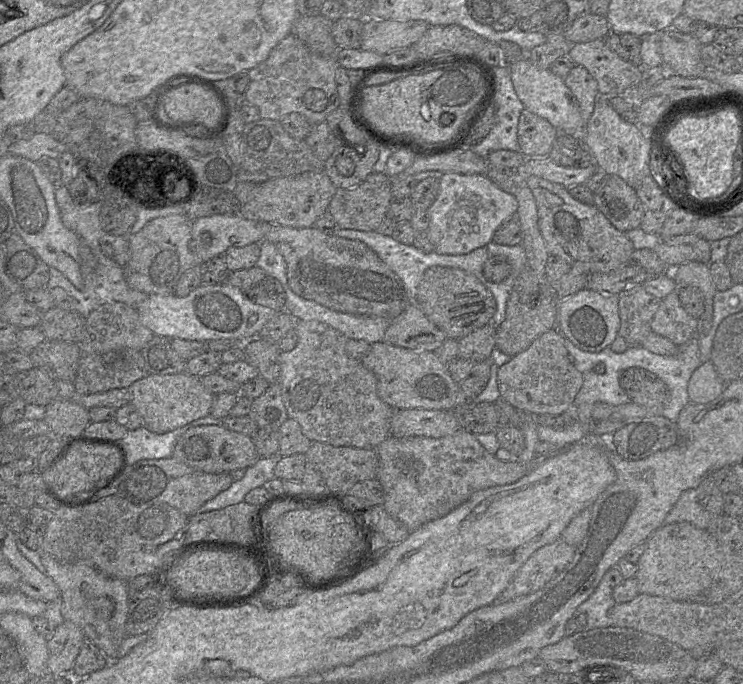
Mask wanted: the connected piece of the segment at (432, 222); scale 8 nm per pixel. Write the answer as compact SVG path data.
M446 173L439 180L439 192L429 207L427 236L434 252L448 255L468 254L492 241L497 228L516 215L518 202L514 195L497 187L484 174Z

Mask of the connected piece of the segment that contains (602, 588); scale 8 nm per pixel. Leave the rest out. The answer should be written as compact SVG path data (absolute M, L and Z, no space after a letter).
M609 571L602 577L593 594L576 610L577 614L587 616L587 630L593 628L609 627L613 625L609 618L609 611L616 605L609 585Z

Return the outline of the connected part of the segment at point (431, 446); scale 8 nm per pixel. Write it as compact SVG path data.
M464 429L441 438L393 437L389 436L375 447L378 458L376 479L384 490L383 507L387 513L405 525L410 532L422 525L442 518L463 504L476 491L493 486L504 486L520 480L547 457L535 457L531 463L501 461L490 454L476 439Z

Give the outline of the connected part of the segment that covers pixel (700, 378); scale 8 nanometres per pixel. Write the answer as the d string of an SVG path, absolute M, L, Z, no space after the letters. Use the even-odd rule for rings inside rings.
M710 361L704 362L693 372L689 380L689 400L696 404L707 404L720 396L725 385L713 364Z

